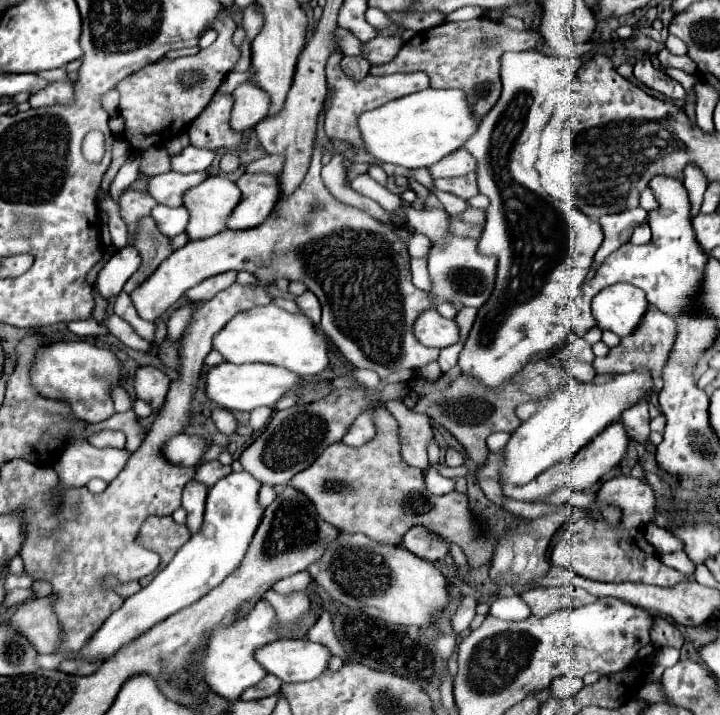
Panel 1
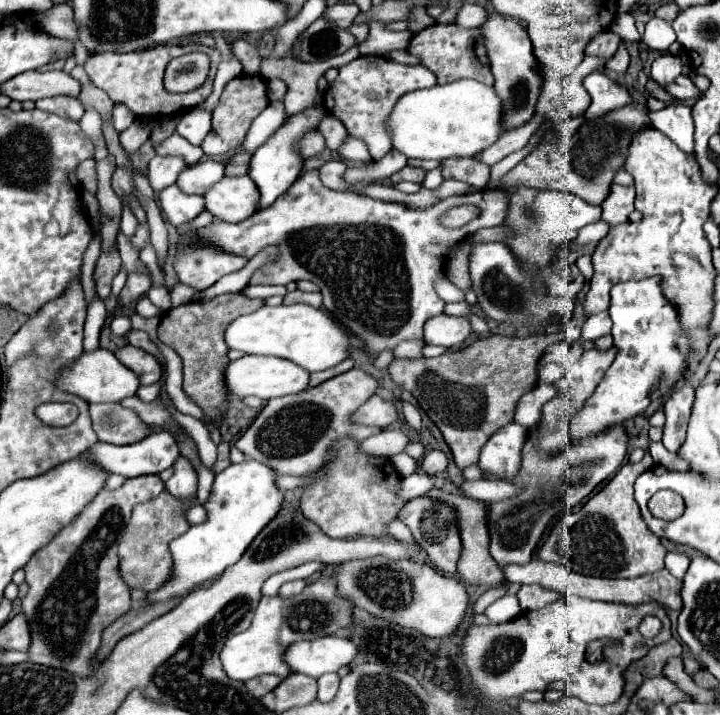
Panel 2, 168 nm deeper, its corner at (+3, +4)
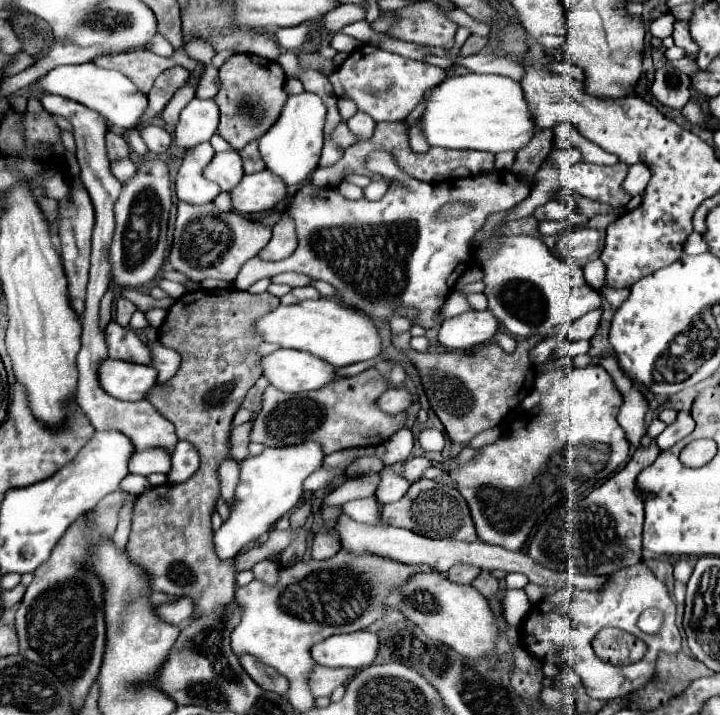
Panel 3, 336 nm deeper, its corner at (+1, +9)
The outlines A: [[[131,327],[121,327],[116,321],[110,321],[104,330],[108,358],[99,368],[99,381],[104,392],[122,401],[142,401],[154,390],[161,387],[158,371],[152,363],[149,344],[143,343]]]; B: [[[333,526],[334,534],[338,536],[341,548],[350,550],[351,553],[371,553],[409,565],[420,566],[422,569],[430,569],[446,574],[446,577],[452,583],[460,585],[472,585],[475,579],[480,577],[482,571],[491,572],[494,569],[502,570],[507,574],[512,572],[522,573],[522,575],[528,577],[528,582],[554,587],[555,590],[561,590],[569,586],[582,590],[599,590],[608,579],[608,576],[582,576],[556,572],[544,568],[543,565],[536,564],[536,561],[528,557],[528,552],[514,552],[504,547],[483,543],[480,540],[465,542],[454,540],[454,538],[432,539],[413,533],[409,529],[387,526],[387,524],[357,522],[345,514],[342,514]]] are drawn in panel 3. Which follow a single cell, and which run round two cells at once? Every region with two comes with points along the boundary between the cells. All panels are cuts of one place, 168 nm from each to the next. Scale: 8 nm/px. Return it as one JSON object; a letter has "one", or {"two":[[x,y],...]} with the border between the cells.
{"A":{"two":[[108,358],[129,361],[149,364]]},"B":{"two":[[482,570],[469,564],[460,563],[452,566],[445,573]]}}

